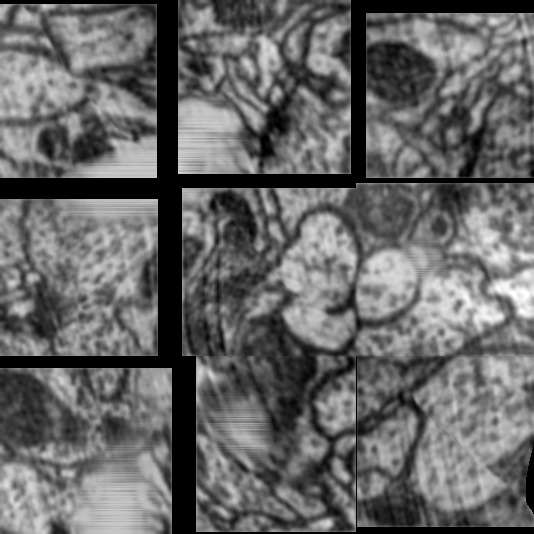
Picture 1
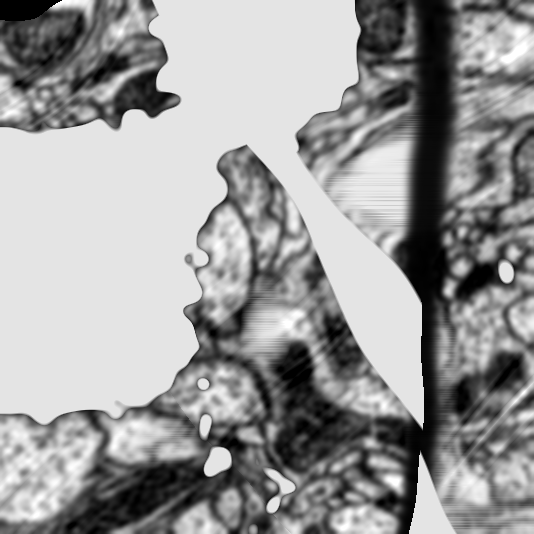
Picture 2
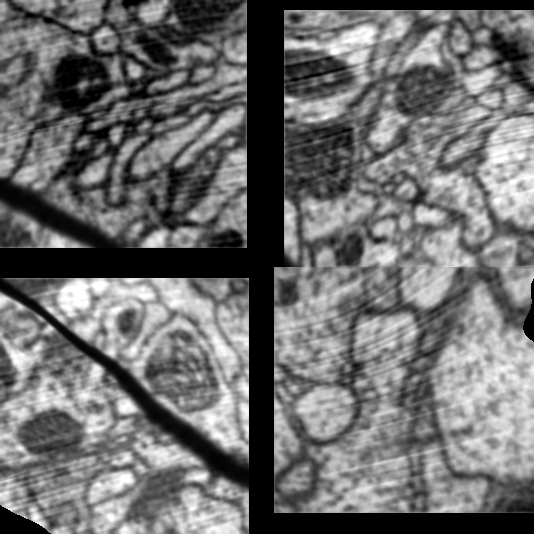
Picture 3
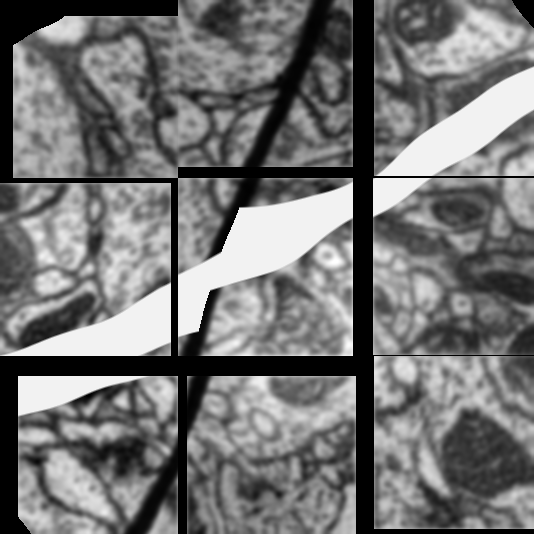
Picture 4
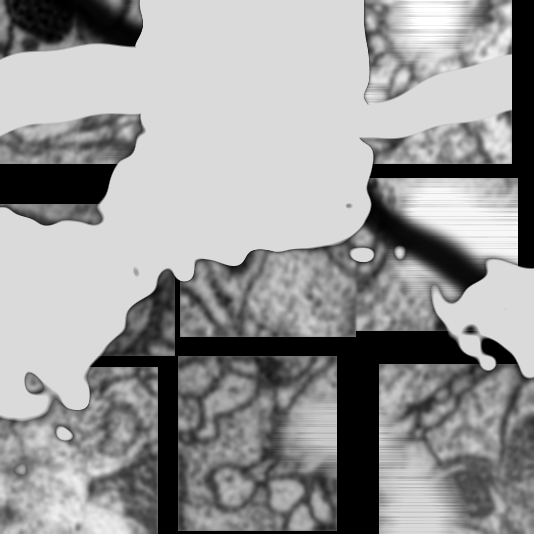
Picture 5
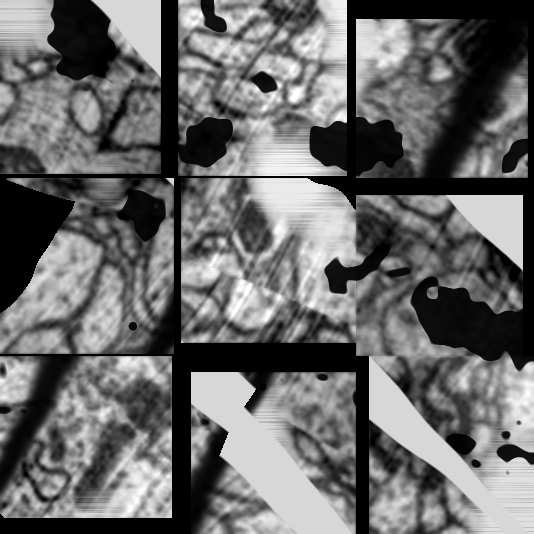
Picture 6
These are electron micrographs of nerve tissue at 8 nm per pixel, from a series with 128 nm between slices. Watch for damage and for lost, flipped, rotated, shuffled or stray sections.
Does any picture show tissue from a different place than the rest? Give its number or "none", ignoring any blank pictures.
none

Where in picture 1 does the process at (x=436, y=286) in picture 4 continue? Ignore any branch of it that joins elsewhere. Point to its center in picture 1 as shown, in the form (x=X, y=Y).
(x=117, y=102)

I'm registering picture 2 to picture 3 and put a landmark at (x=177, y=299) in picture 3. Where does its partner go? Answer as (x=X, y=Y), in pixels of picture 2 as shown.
(x=301, y=269)

